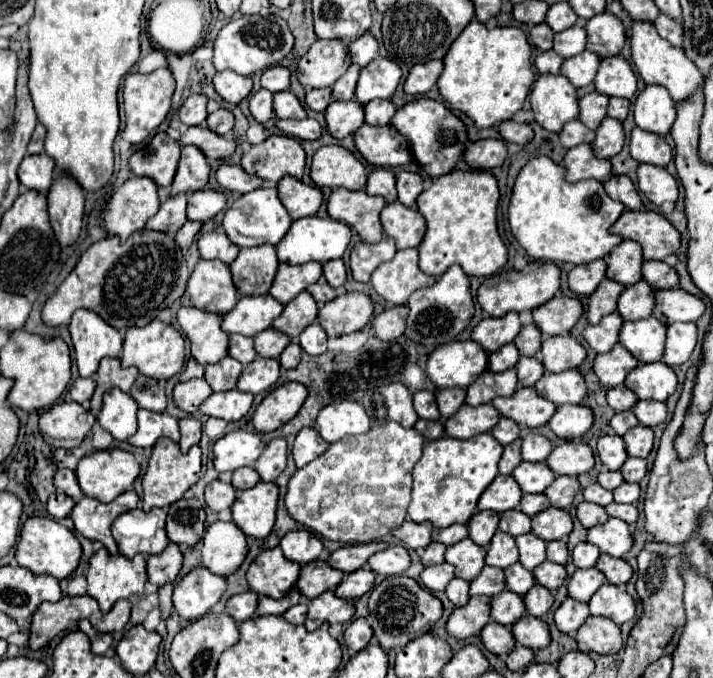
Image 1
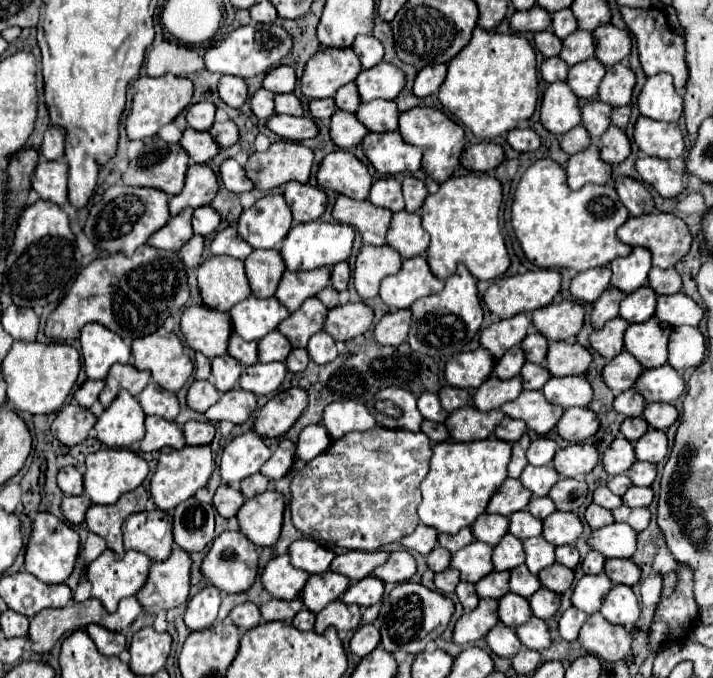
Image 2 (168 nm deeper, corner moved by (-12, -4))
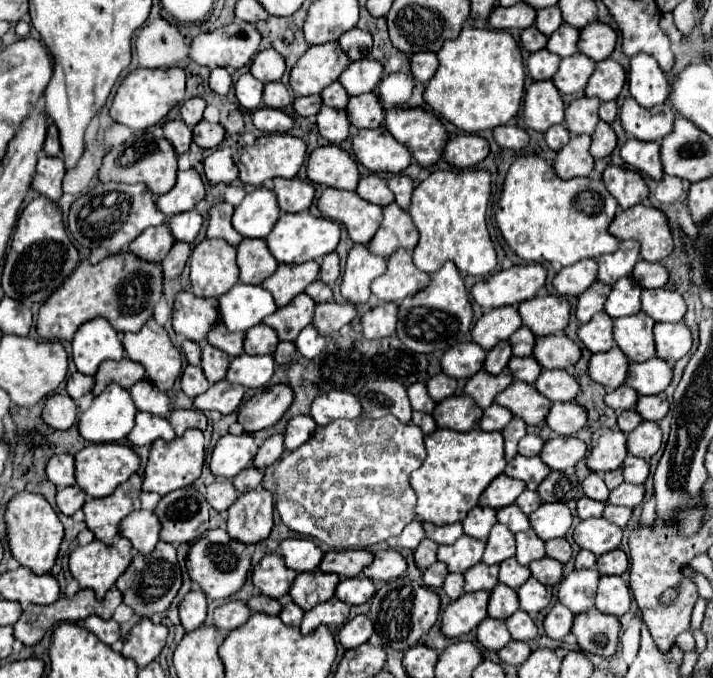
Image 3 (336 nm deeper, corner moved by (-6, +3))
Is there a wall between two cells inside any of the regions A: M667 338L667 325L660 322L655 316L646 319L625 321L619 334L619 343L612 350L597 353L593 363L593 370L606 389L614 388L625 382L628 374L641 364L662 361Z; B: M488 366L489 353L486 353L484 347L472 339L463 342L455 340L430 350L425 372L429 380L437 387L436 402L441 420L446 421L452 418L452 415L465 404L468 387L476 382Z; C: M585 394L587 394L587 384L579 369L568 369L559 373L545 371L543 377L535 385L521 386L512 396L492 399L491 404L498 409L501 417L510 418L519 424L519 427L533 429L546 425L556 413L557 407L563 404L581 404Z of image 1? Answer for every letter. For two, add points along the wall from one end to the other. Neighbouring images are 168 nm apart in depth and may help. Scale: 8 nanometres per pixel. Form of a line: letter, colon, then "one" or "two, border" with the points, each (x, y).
A: two, border (619, 343), (630, 352), (639, 362)
B: two, border (466, 389), (464, 387), (447, 387), (437, 390)
C: two, border (535, 385), (534, 389), (540, 395), (546, 397), (557, 406)

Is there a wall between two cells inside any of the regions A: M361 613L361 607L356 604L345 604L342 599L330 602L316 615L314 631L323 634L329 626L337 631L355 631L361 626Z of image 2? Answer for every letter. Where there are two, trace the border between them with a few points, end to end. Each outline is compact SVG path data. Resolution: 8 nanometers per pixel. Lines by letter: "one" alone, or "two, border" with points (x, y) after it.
A: one

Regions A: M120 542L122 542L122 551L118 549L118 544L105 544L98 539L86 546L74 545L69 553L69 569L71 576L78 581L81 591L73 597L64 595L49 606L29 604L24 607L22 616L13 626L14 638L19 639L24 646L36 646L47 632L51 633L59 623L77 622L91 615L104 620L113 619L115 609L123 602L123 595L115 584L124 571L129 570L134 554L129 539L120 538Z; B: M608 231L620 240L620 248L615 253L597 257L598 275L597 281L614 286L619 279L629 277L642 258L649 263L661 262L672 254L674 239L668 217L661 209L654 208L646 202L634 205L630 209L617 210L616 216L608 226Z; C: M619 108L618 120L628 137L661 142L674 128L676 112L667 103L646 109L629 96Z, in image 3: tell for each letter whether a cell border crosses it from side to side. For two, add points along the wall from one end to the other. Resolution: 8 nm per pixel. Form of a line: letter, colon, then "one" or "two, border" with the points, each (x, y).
A: two, border (114, 586), (101, 599), (97, 598), (91, 589), (87, 587), (81, 589)
B: two, border (621, 242), (629, 238), (637, 241), (643, 257)
C: one

